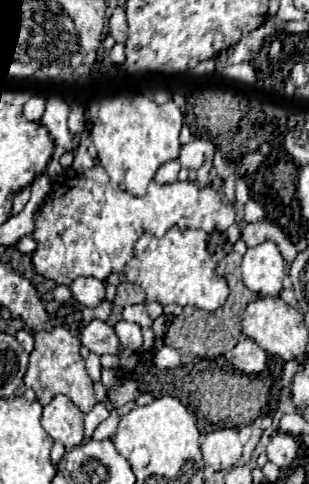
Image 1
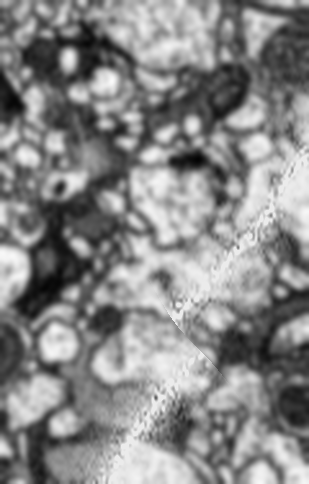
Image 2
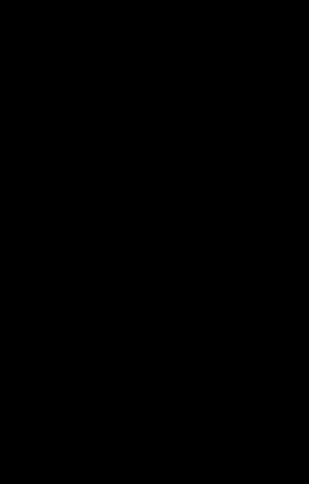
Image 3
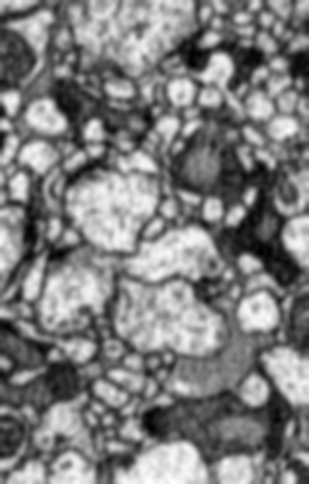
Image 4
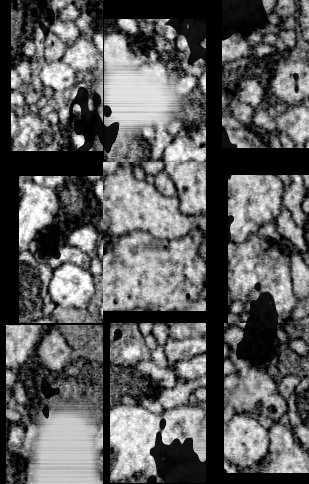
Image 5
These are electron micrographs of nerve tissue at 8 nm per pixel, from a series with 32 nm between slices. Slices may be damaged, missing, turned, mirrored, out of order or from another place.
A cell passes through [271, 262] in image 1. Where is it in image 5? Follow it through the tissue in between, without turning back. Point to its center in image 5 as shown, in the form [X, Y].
[72, 286]

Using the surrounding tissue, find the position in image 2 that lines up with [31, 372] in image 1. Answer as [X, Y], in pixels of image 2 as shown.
[267, 406]

